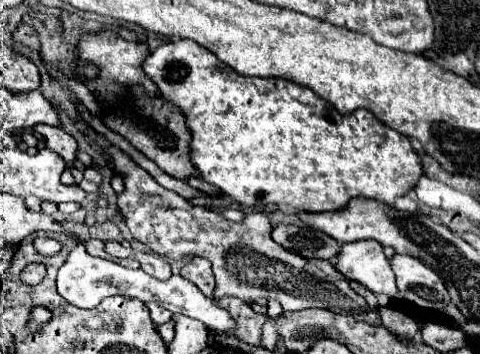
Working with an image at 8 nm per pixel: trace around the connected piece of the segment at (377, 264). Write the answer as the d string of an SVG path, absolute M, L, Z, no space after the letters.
M374 240L342 244L336 268L348 280L364 284L374 294L386 294L388 298L398 294L390 262L384 256L382 246Z

